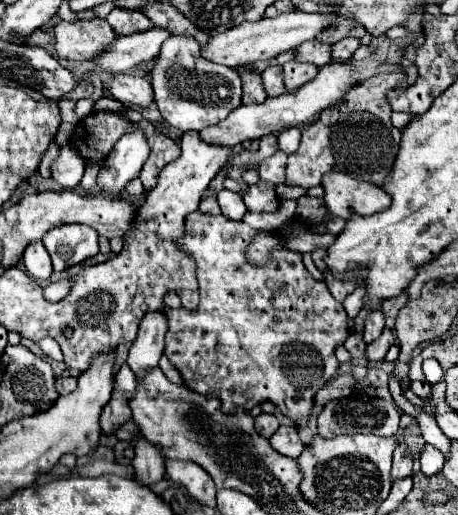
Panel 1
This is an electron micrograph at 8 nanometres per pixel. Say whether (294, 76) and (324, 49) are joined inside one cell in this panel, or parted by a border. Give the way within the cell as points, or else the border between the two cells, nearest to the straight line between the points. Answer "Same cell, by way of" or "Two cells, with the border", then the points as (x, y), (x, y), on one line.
Two cells, with the border (296, 60), (313, 63), (313, 65), (316, 65), (318, 68)

